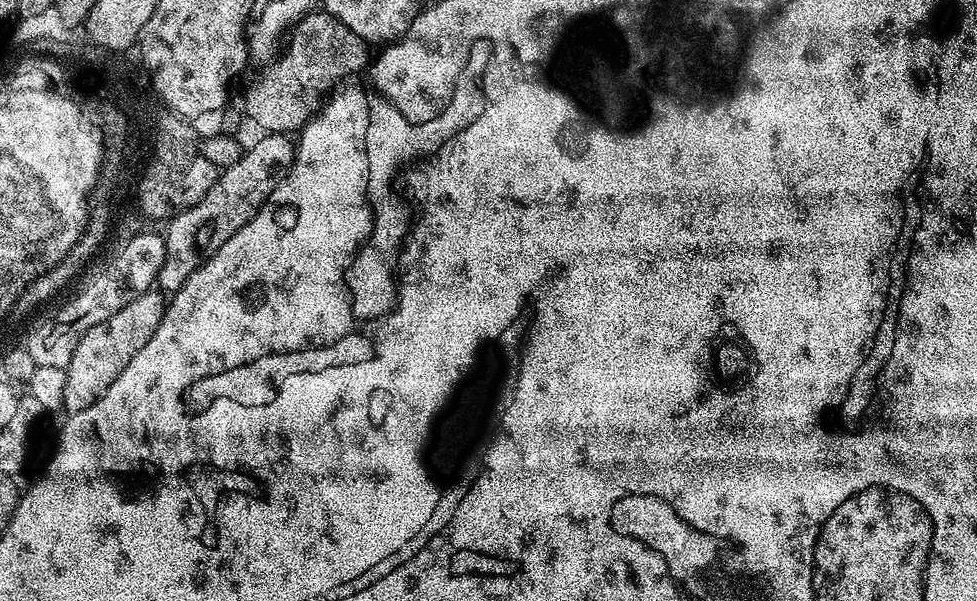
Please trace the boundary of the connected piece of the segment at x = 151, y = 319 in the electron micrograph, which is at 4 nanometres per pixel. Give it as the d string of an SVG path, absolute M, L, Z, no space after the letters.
M153 290L122 306L122 310L114 314L114 318L98 322L98 326L82 334L82 342L74 346L74 354L68 367L64 369L66 386L62 408L65 413L86 410L86 406L93 404L107 390L110 382L114 382L114 378L122 374L130 358L134 358L134 354L138 354L138 350L142 350L142 346L150 342L154 330L158 330L162 322L165 307L165 297L159 291Z

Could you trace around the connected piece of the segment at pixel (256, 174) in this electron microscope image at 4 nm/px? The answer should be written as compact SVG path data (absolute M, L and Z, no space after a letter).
M270 132L259 138L261 140L245 147L238 162L219 173L214 186L210 187L200 202L181 207L167 221L168 229L163 229L162 232L166 258L162 262L158 281L161 293L175 294L188 281L192 271L200 267L202 257L215 252L218 246L222 246L222 242L226 242L226 238L240 230L275 190L280 177L292 167L294 144L285 133Z

